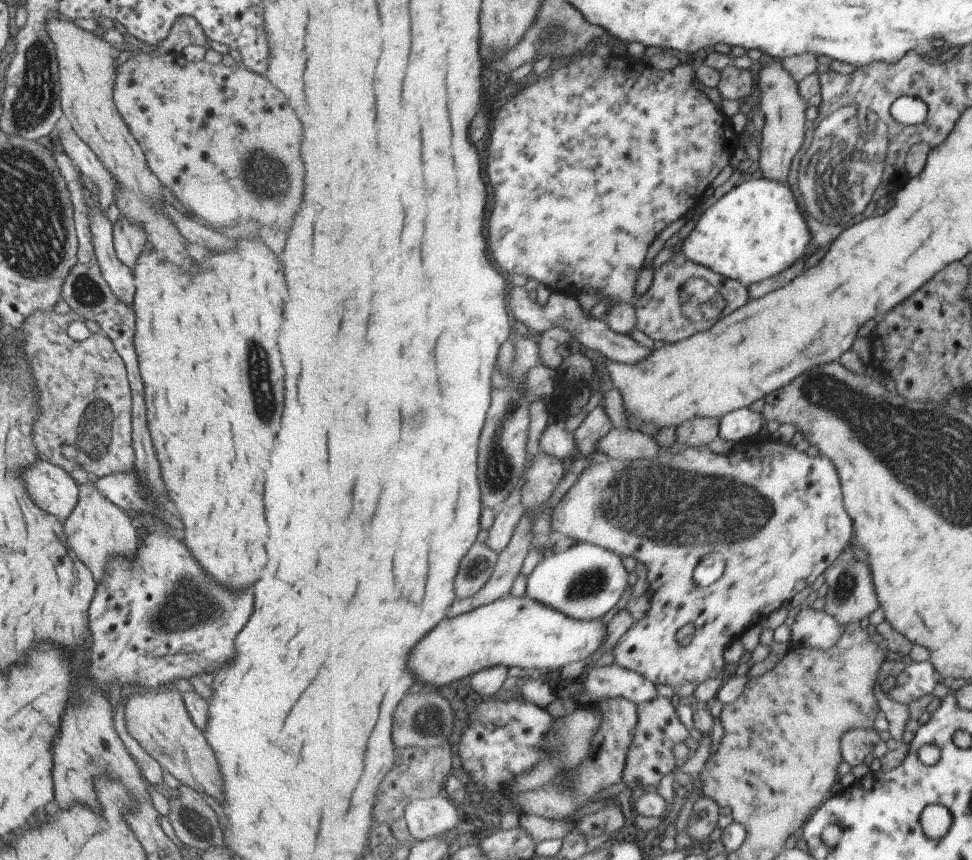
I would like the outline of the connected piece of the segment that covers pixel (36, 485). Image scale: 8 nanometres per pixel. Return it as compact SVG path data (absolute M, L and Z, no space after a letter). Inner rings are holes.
M37 461L22 472L27 494L62 523L78 501L78 484L68 472L48 461Z

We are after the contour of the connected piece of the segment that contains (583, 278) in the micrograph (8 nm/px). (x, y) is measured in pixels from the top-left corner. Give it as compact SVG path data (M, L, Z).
M588 54L563 69L555 70L547 80L529 85L512 97L507 97L495 120L487 166L489 180L495 188L495 208L491 212L491 252L495 256L497 248L497 262L503 272L541 280L565 293L571 293L569 288L573 288L573 294L587 288L598 290L599 301L607 296L612 298L608 308L617 303L631 303L635 298L637 276L647 258L649 246L667 226L687 216L687 212L703 201L705 190L723 172L723 168L729 166L735 150L740 147L739 134L734 129L733 120L721 113L707 92L693 86L695 79L695 70L689 64L681 64L673 72L655 72L655 68L623 68L623 64L615 64L615 60L611 60L611 64L603 64L601 57Z

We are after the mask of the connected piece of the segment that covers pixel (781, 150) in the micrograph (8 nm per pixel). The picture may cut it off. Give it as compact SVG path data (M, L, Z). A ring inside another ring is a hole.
M773 60L769 64L764 62L765 66L757 76L756 94L761 97L757 108L765 114L765 126L759 134L758 145L762 153L756 166L767 179L787 185L791 164L810 130L805 130L805 110L808 104L799 92L799 83L791 78L791 74L781 66L780 61Z

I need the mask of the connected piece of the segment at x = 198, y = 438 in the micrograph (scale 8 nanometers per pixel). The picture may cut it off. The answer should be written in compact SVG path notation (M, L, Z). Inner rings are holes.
M257 238L253 242L237 242L235 248L225 252L209 252L197 244L187 244L187 254L193 258L193 270L181 272L177 265L165 260L151 246L145 246L133 265L133 282L135 292L131 301L134 312L133 346L138 362L138 371L143 385L146 421L150 432L151 442L155 446L155 454L161 468L161 480L165 484L169 500L175 506L181 522L183 522L183 542L187 544L189 552L201 564L201 568L211 574L219 584L227 584L229 588L243 588L253 584L263 566L265 566L265 550L263 544L267 540L267 524L263 514L263 472L267 468L267 456L273 446L273 438L277 434L277 422L283 410L283 368L277 348L277 330L279 330L279 314L281 304L285 298L285 282L283 282L283 266L279 264L277 256Z

